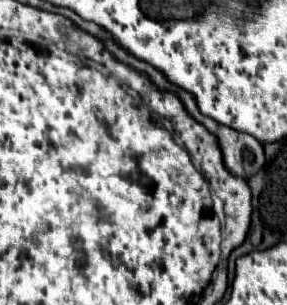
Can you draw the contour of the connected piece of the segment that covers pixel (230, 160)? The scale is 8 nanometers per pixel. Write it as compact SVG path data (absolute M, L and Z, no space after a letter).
M176 87L174 93L182 99L184 107L196 121L202 123L210 133L218 137L224 163L234 175L248 179L254 173L258 173L258 169L264 165L264 149L262 149L262 143L258 143L258 139L242 131L234 131L232 127L226 127L206 115L198 115L198 105L194 103L194 95L190 95L188 91L182 91L180 87Z

